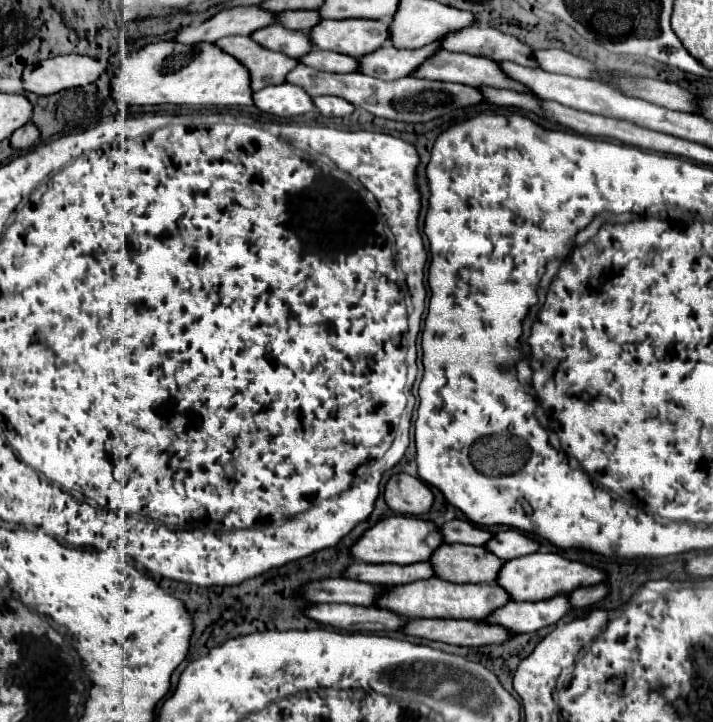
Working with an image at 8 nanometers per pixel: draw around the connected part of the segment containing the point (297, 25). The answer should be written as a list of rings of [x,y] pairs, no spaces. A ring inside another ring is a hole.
[[[294,10],[294,12],[280,12],[278,14],[278,24],[290,28],[290,30],[302,30],[310,32],[312,26],[320,24],[320,14],[318,12],[308,12],[308,10]]]

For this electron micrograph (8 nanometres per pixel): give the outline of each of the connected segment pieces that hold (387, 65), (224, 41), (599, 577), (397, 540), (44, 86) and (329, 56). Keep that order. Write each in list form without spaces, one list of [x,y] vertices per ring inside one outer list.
[[[440,40],[418,50],[398,50],[392,44],[384,44],[376,52],[360,58],[360,72],[380,80],[406,78],[412,74],[412,70],[416,70],[416,66],[422,66],[440,48]]]
[[[228,36],[220,38],[216,44],[250,70],[254,92],[262,90],[264,86],[282,84],[286,74],[298,64],[296,58],[290,58],[282,52],[272,52],[248,36]]]
[[[536,552],[530,556],[522,556],[516,560],[510,560],[504,564],[504,568],[498,574],[498,584],[502,588],[508,590],[508,594],[512,596],[512,600],[528,600],[528,602],[538,602],[538,600],[546,600],[552,598],[560,592],[570,594],[572,590],[580,588],[580,586],[594,586],[606,580],[606,572],[596,568],[596,566],[588,566],[582,562],[574,562],[568,560],[556,552],[544,554],[544,552]]]
[[[388,516],[372,526],[350,550],[354,560],[370,562],[370,564],[414,564],[422,560],[430,560],[436,548],[444,544],[444,536],[440,534],[440,526],[432,520],[422,520],[414,516]]]
[[[66,54],[44,60],[38,66],[28,66],[24,70],[22,80],[26,90],[40,96],[48,96],[66,88],[92,84],[106,70],[108,62],[100,62],[96,58],[80,54]]]
[[[314,48],[310,54],[300,58],[300,62],[316,68],[320,72],[336,72],[336,74],[358,72],[358,60],[356,58],[346,56],[346,54],[338,54],[338,52],[318,50],[318,48]]]

